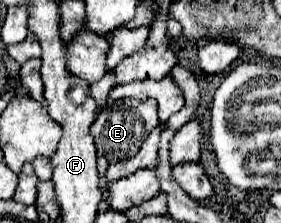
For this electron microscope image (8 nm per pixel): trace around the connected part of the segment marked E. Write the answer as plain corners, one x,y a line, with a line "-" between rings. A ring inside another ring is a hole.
119,99
119,103
113,103
111,107
105,107
97,119
91,125
91,135
95,139
95,147
99,155
105,155
109,163
123,161
127,157
133,157
147,135
159,125
157,119
157,103
155,99
147,101
135,101
135,99

